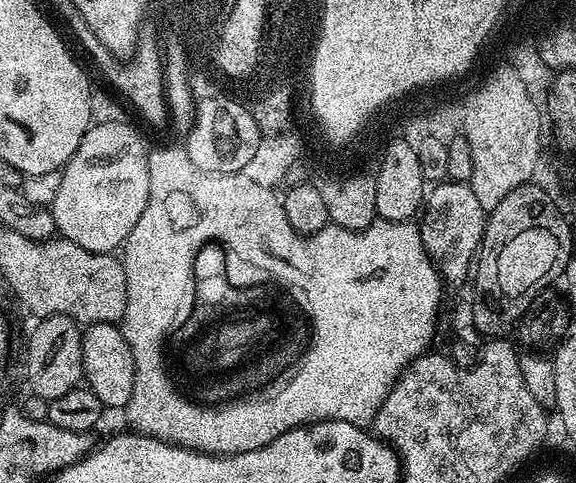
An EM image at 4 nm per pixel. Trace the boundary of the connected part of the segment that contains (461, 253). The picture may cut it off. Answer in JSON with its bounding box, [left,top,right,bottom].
[420,182,487,284]

